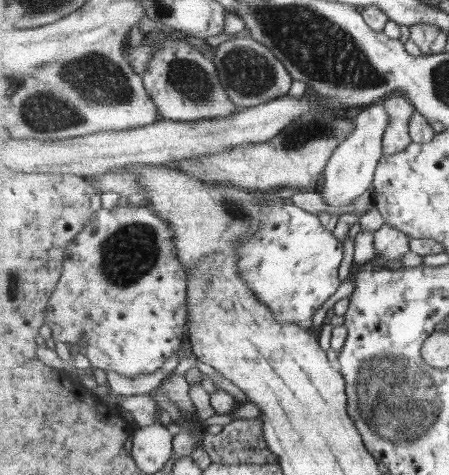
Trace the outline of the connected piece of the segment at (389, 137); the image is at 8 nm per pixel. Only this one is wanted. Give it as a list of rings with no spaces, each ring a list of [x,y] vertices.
[[[391,93],[380,104],[387,109],[391,124],[387,126],[383,139],[384,155],[395,155],[407,150],[412,143],[410,125],[417,108],[403,97],[403,93]]]

